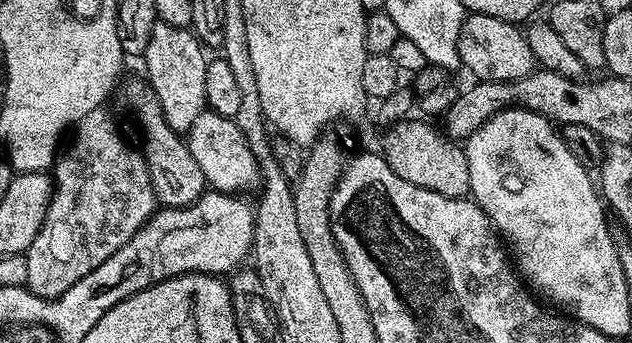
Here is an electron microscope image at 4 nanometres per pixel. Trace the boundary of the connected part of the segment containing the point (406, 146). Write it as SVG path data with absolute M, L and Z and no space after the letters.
M414 119L401 120L390 126L385 133L387 136L384 155L388 166L396 174L400 174L404 182L412 182L412 186L420 186L424 190L432 190L448 198L465 197L470 191L465 147L451 140L441 127L433 128L430 125L433 123L425 119Z

